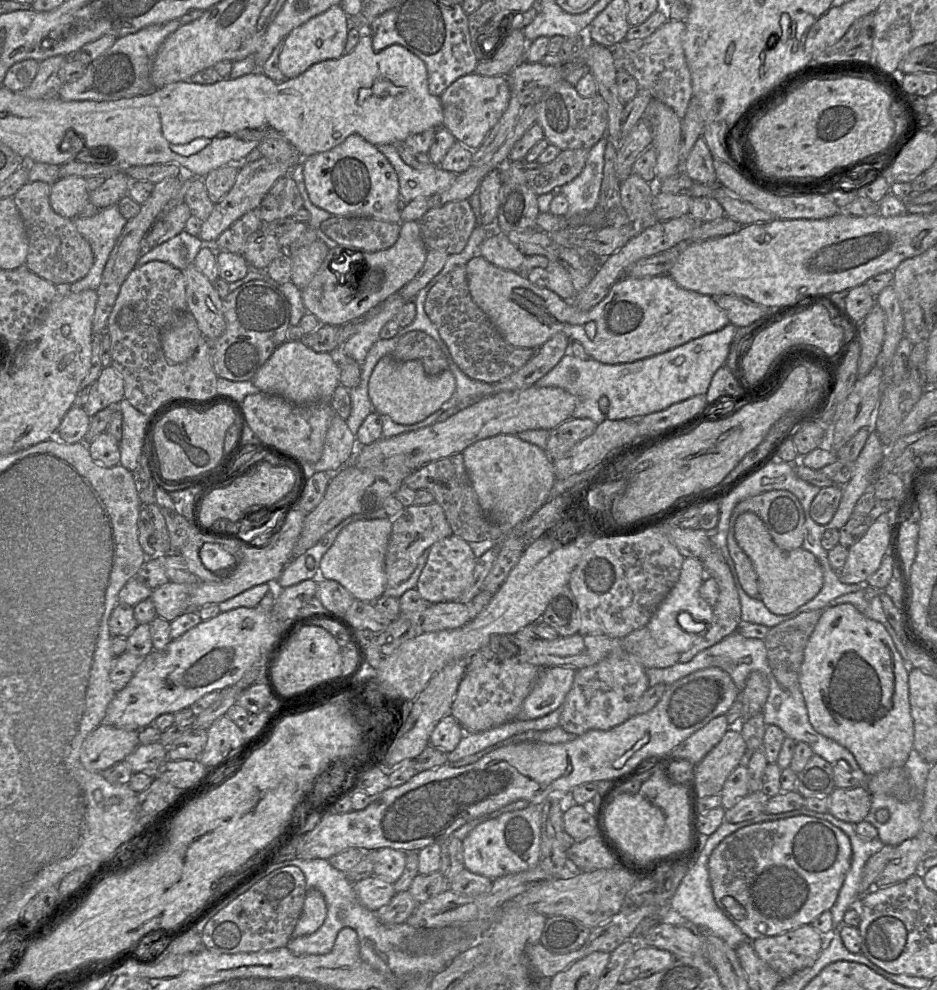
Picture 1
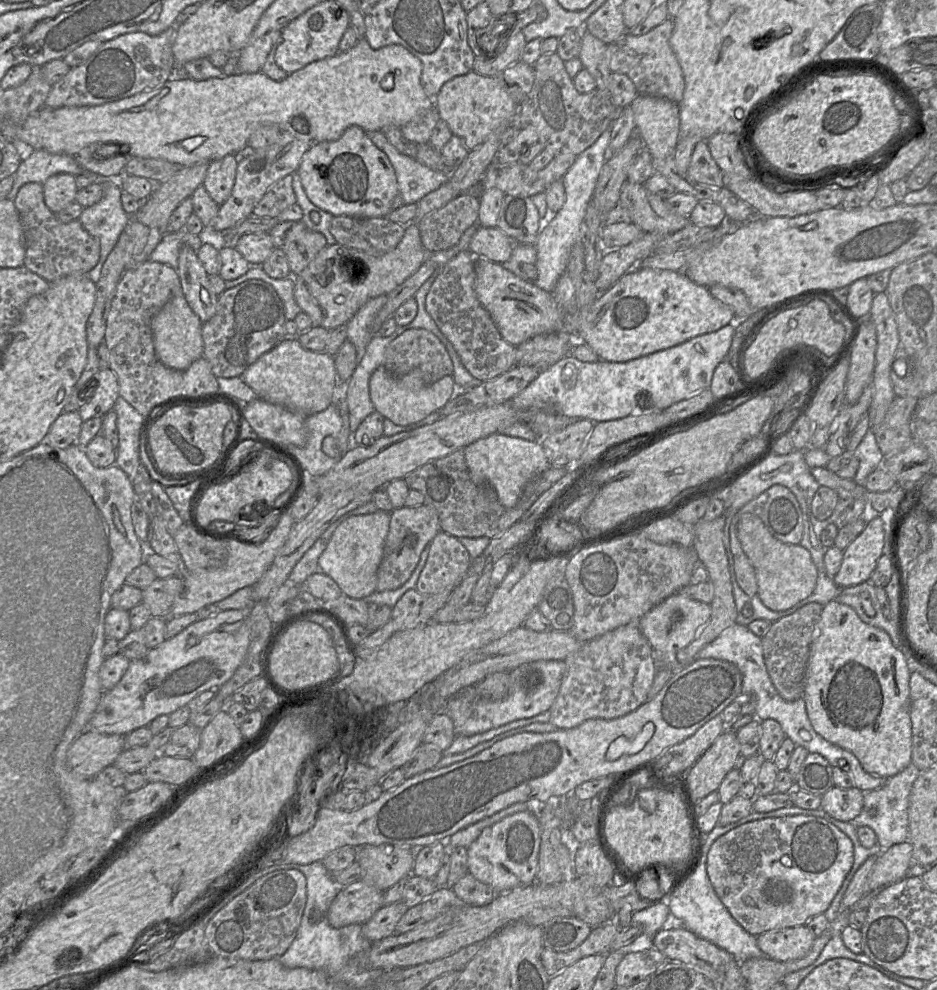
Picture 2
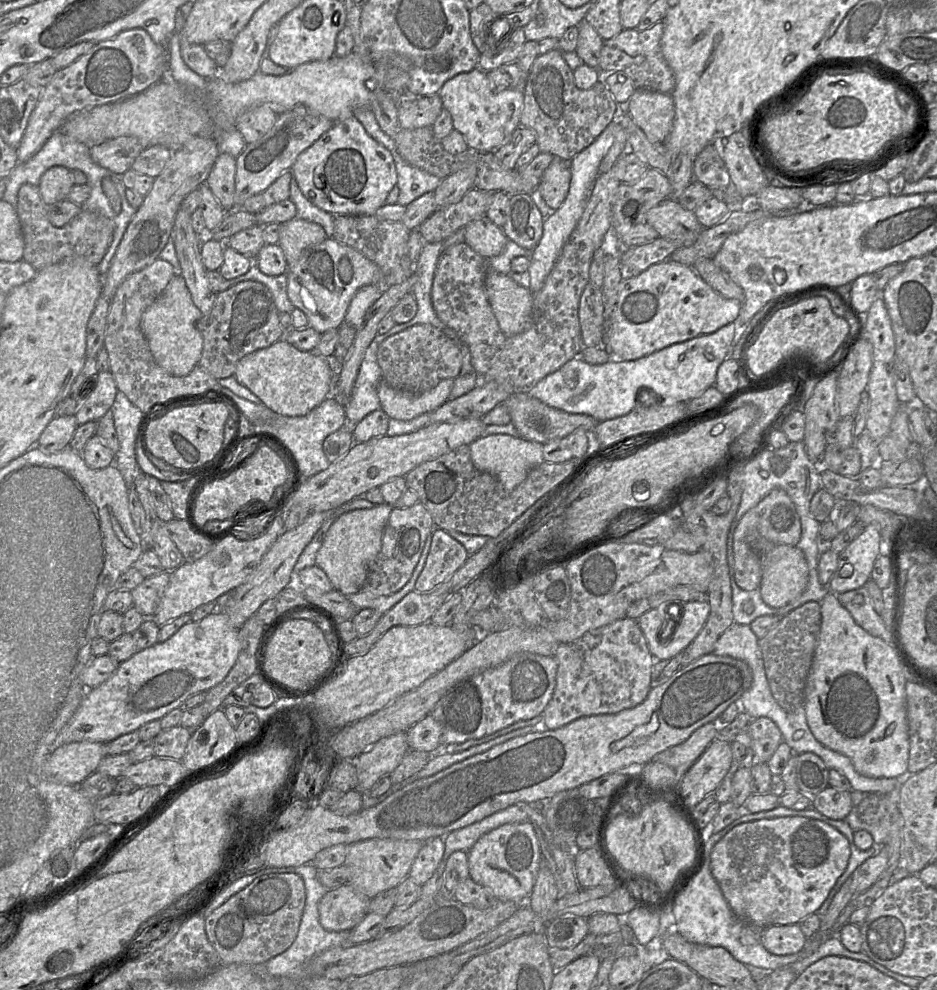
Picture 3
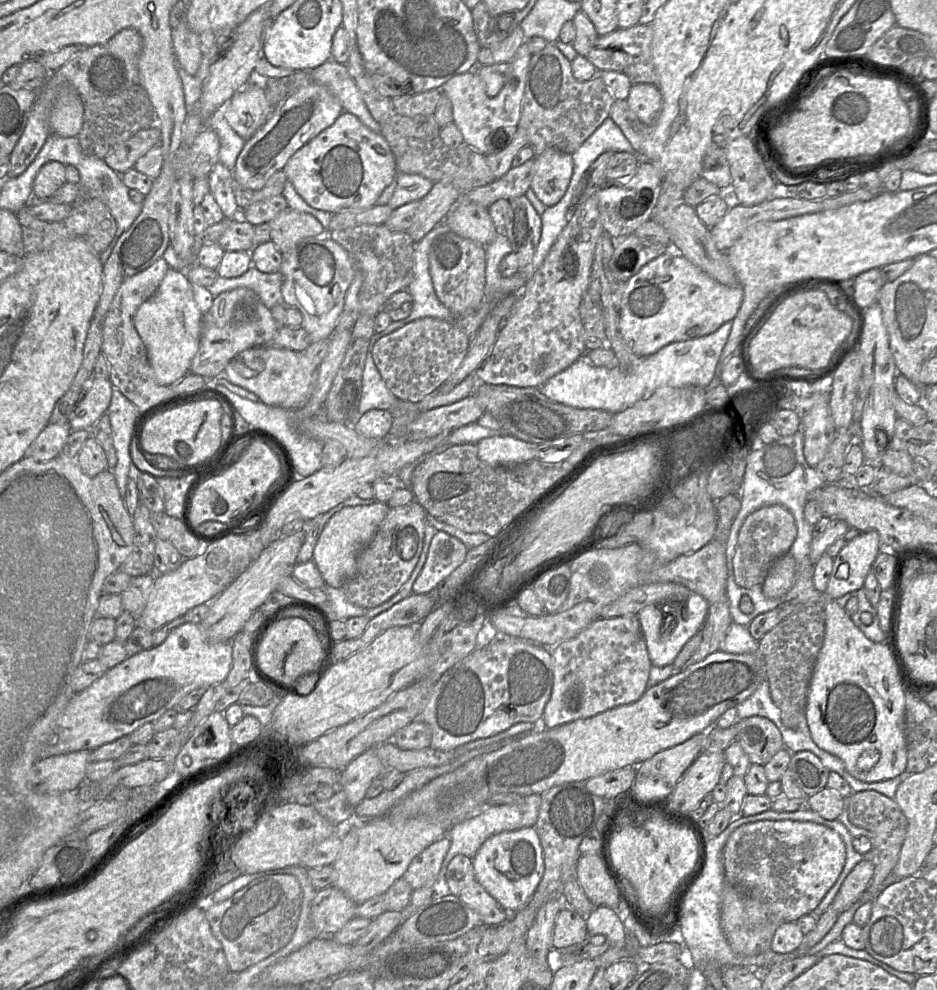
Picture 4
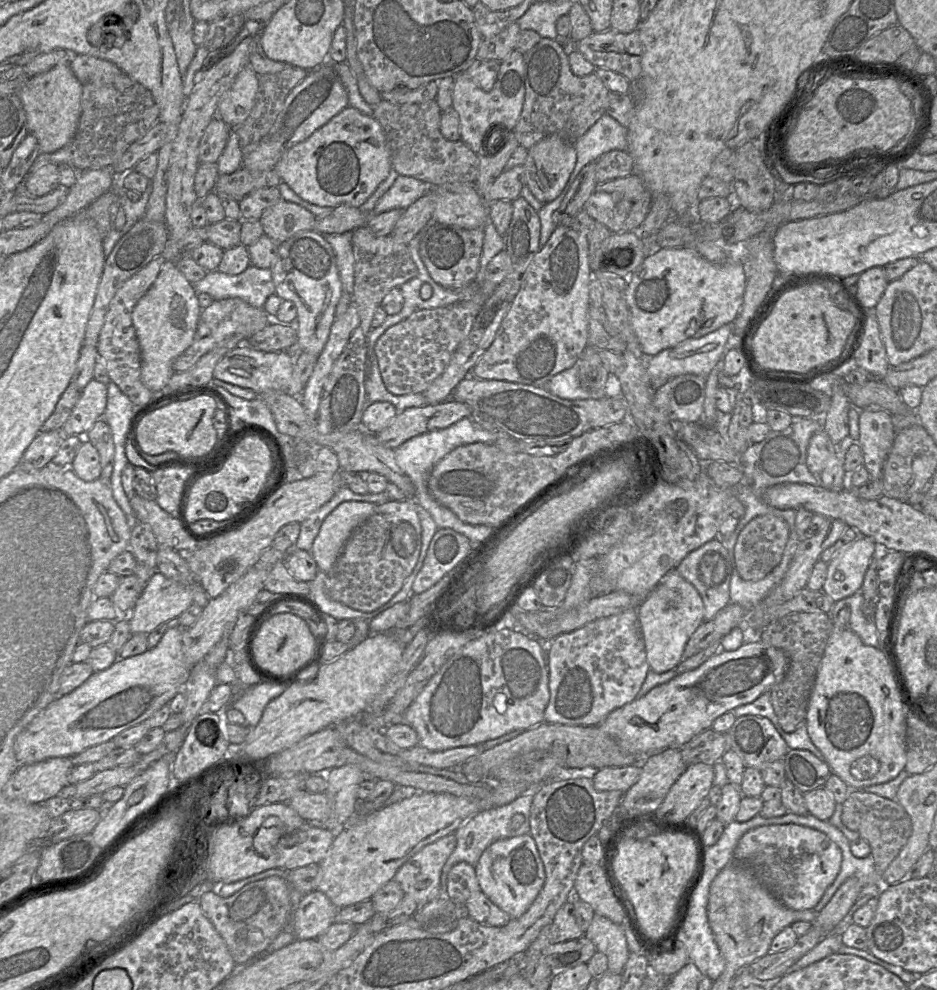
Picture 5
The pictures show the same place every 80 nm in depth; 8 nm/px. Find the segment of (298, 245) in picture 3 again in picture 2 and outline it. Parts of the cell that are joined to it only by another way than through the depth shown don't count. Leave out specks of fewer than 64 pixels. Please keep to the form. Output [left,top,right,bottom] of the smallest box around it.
[281,221,327,276]

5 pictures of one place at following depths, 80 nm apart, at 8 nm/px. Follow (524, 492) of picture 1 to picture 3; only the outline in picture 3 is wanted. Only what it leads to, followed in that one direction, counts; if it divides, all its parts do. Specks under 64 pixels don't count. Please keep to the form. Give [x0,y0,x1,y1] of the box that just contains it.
[470,434,544,491]

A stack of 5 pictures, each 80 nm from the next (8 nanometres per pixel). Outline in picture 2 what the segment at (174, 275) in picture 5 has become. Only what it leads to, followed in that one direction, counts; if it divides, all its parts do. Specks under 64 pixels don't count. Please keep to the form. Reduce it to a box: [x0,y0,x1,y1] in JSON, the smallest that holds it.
[151,289,203,370]

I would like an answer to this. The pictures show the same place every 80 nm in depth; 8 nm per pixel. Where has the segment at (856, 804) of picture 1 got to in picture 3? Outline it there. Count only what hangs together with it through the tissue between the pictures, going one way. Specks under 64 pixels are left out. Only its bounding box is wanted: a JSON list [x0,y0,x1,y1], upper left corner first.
[812,787,853,820]

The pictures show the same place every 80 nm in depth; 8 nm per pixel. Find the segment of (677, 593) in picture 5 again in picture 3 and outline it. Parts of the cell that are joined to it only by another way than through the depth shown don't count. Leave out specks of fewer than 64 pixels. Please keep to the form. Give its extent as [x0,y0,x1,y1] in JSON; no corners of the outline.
[637,600,710,661]

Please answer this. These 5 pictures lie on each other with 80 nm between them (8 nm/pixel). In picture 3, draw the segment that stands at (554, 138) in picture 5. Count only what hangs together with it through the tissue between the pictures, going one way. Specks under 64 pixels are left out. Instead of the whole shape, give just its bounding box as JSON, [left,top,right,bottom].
[537,157,571,210]

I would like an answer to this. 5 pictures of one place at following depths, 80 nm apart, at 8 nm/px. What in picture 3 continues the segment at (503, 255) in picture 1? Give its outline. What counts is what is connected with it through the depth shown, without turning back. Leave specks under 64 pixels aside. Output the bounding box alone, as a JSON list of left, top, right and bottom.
[464,216,508,259]

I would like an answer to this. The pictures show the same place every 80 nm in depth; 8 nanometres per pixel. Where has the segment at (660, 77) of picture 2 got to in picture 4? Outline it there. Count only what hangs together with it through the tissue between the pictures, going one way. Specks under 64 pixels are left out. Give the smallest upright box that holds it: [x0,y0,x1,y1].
[586,22,658,85]

